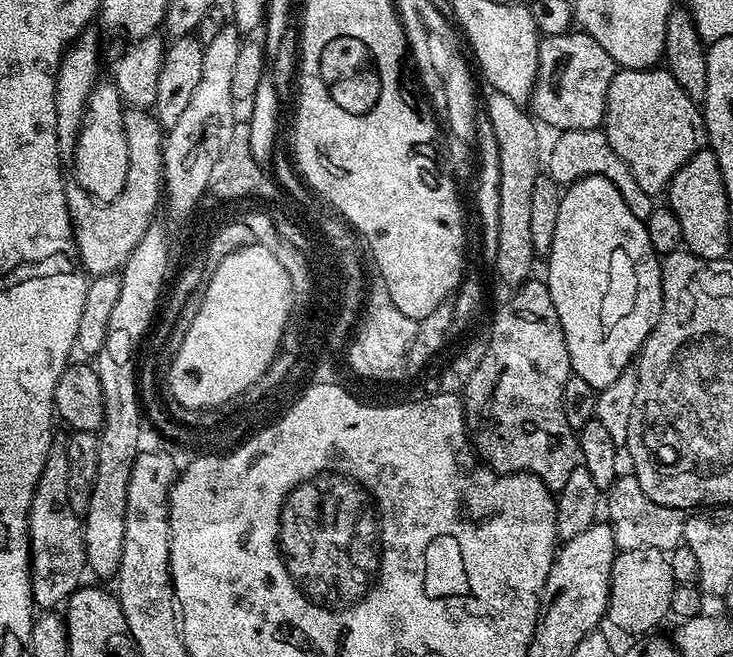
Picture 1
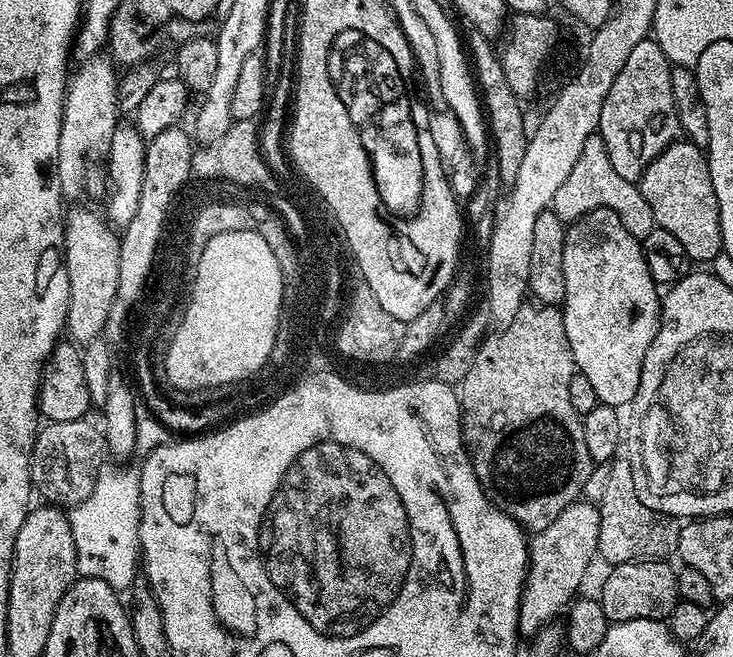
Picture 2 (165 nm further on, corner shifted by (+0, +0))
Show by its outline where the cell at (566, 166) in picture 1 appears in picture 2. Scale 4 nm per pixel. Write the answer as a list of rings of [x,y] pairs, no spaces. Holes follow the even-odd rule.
[[[595,134],[586,138],[582,154],[578,154],[578,162],[574,162],[574,170],[570,170],[566,182],[562,182],[562,186],[558,186],[558,191],[554,194],[550,211],[558,214],[558,218],[565,225],[569,225],[590,214],[590,210],[599,208],[614,210],[614,214],[622,218],[622,226],[626,226],[626,230],[630,230],[630,234],[634,234],[638,241],[644,241],[646,234],[650,234],[650,230],[656,227],[650,202],[642,198],[639,187],[633,181],[621,178],[614,171],[610,154],[606,154],[606,142],[600,135]]]

